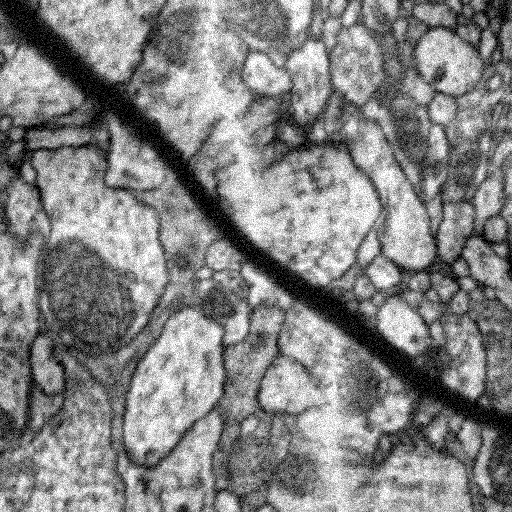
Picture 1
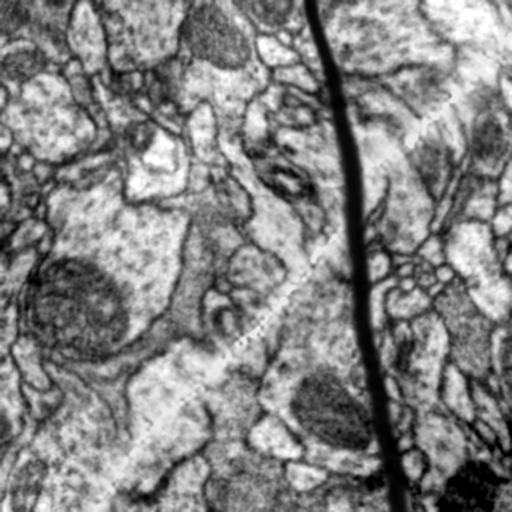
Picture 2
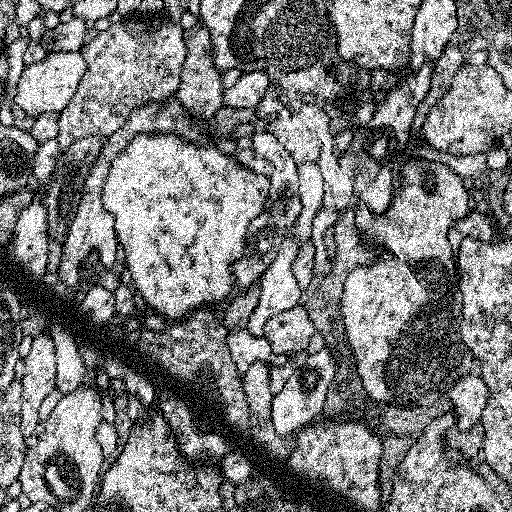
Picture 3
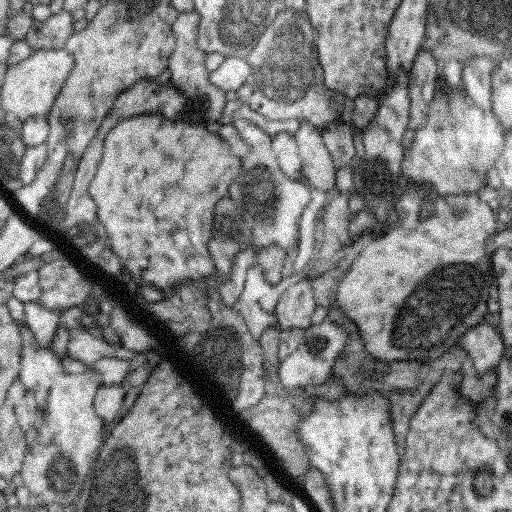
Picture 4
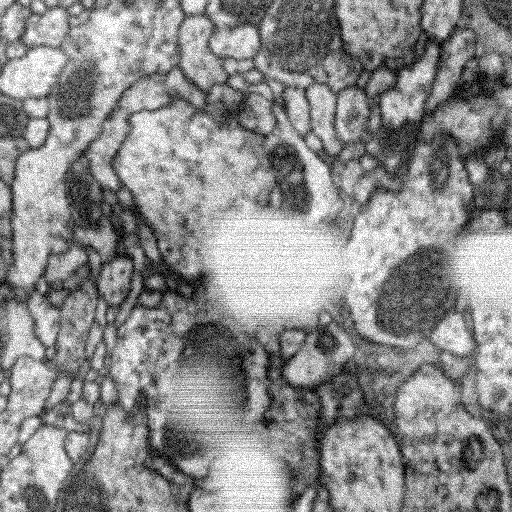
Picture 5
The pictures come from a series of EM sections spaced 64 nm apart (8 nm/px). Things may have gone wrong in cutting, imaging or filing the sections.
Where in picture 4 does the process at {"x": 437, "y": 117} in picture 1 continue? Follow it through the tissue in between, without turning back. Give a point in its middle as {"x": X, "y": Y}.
{"x": 36, "y": 130}

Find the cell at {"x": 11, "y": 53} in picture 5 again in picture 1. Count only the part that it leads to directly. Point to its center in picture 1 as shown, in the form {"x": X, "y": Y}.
{"x": 468, "y": 32}

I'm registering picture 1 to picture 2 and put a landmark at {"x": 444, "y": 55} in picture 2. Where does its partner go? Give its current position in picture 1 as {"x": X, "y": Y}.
{"x": 429, "y": 104}

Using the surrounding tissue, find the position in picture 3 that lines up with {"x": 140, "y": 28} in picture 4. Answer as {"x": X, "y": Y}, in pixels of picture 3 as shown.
{"x": 146, "y": 42}

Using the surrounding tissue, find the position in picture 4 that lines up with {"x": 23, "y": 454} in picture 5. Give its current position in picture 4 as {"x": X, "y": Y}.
{"x": 48, "y": 430}

